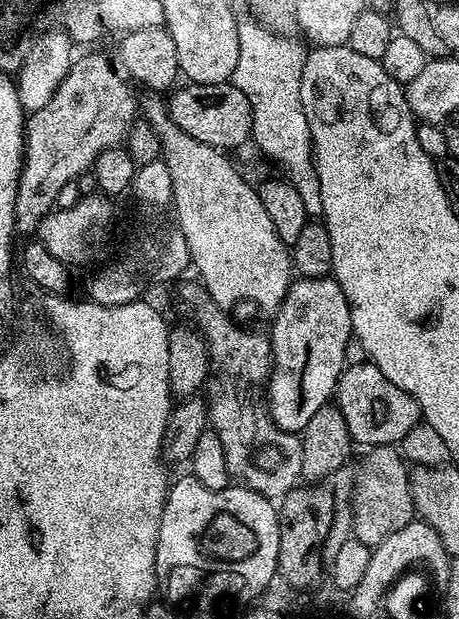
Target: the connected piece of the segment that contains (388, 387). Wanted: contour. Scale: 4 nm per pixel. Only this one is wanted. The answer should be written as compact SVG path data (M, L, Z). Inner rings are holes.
M372 363L346 366L343 369L341 375L338 376L336 404L340 414L344 415L348 435L355 446L397 446L420 422L416 399L400 391L400 387L396 387L396 383L387 379L384 371L380 371L380 367Z

